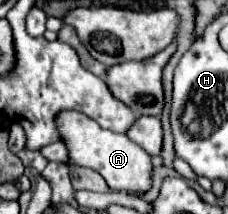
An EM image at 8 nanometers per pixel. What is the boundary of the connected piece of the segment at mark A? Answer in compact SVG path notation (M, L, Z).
M64 112L58 118L58 132L70 150L72 162L100 172L110 190L146 194L152 188L152 156L134 144L126 134L102 130L92 118L80 112Z

